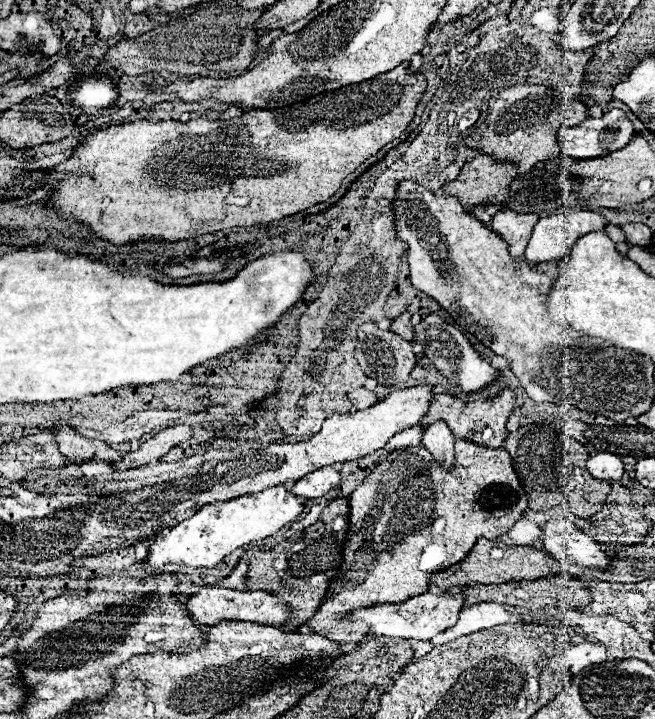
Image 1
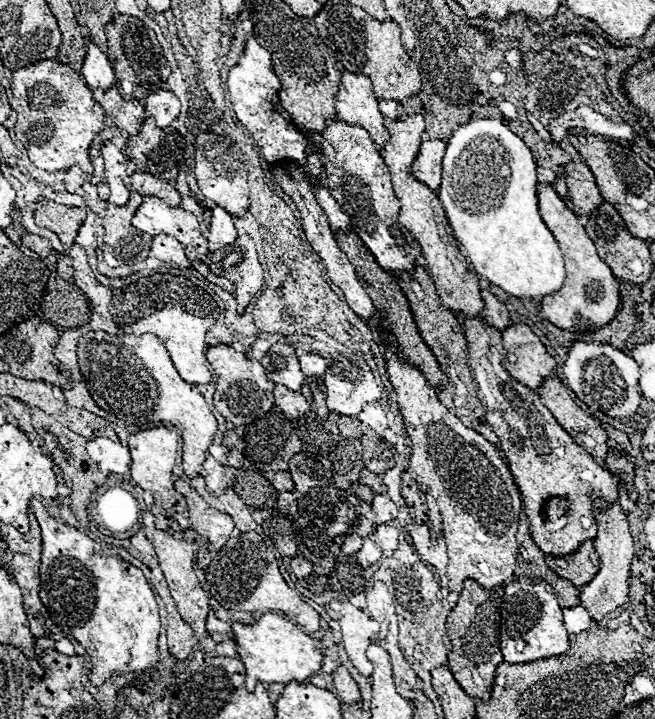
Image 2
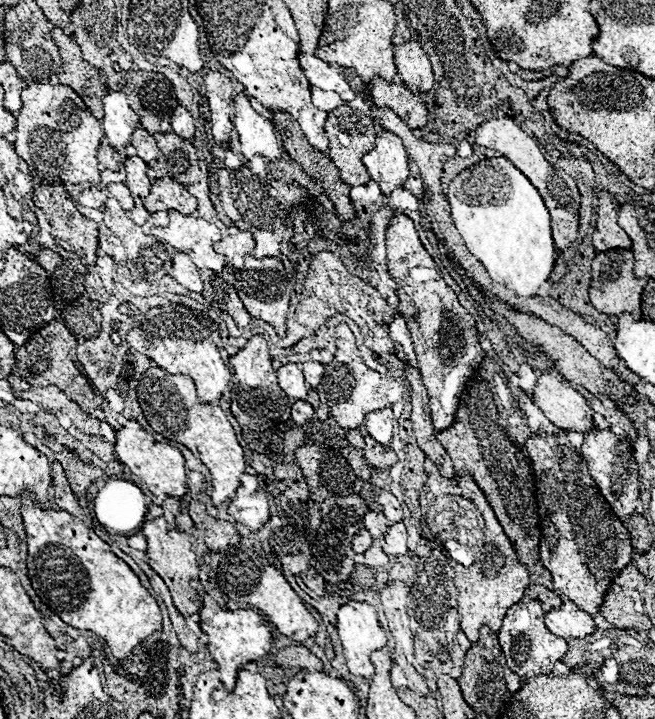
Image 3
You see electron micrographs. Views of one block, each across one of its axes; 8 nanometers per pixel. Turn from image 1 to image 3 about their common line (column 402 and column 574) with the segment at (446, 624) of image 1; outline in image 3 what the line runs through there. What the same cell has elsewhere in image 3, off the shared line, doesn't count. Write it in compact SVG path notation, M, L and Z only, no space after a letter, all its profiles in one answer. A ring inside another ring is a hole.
M564 600L560 608L546 612L546 626L558 638L586 638L596 630L596 622L572 600Z

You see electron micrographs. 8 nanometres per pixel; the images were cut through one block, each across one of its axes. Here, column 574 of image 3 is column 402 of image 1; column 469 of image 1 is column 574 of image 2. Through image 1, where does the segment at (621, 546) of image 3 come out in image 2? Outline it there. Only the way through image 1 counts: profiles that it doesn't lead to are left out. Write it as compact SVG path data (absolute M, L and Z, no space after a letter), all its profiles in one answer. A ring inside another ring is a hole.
M466 318L462 326L464 326L466 342L468 342L468 366L472 370L474 382L476 382L478 398L484 404L488 424L500 438L502 452L506 454L508 466L510 466L510 470L516 478L516 484L520 488L532 538L544 554L552 554L552 556L574 554L582 542L596 538L596 520L592 516L594 506L592 506L592 498L590 498L592 492L600 492L604 498L614 500L618 496L618 478L612 476L608 470L600 468L594 462L592 454L588 454L584 448L580 448L568 436L568 432L556 422L556 418L552 418L550 410L542 404L536 390L526 388L524 384L520 384L516 378L512 378L508 374L508 370L504 368L506 350L502 346L502 334L498 328L490 326L486 320L472 320L472 318Z

